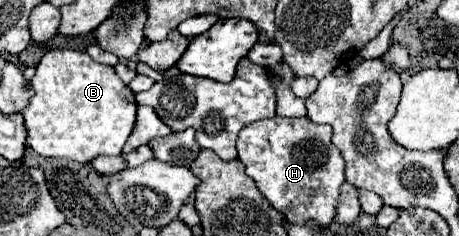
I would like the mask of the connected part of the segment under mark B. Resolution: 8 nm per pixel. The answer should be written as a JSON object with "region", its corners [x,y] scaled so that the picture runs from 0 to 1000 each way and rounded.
{"region":[[[105,212],[78,314],[65,339],[78,381],[61,458],[48,466],[57,508],[57,610],[92,661],[144,669],[174,695],[209,661],[261,661],[296,517],[292,390],[253,322],[244,280],[205,263],[187,220]]]}

